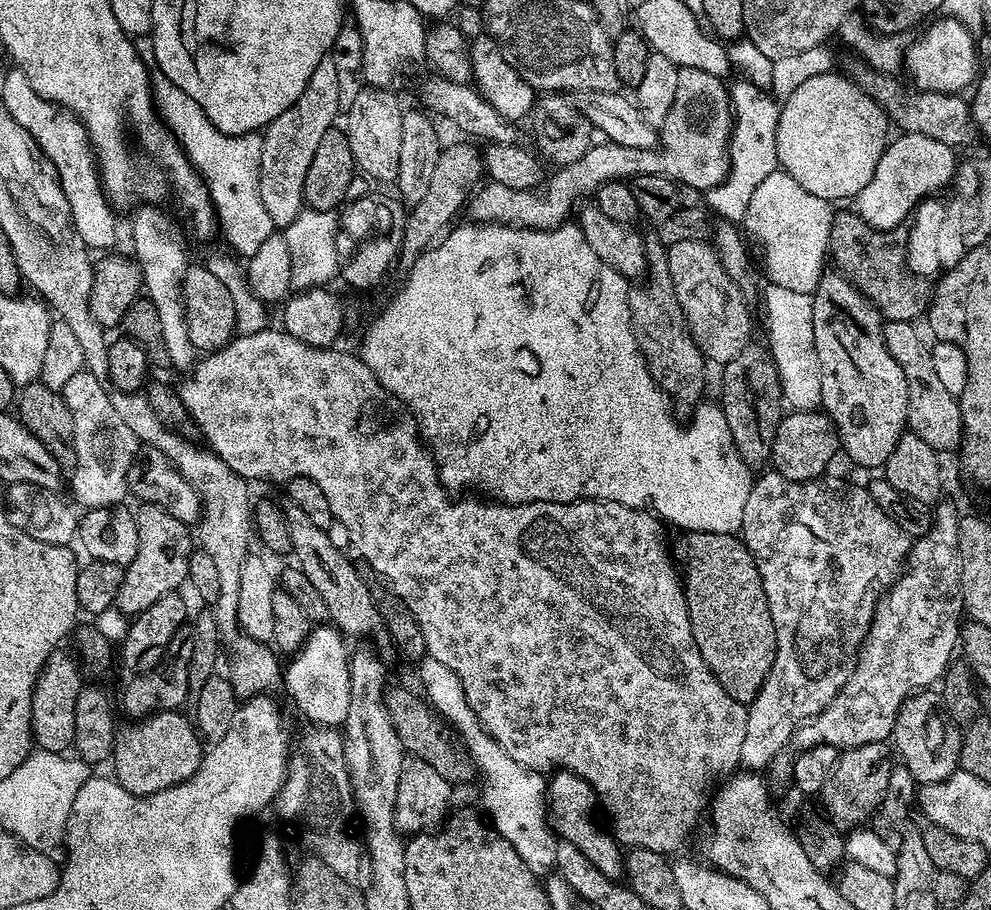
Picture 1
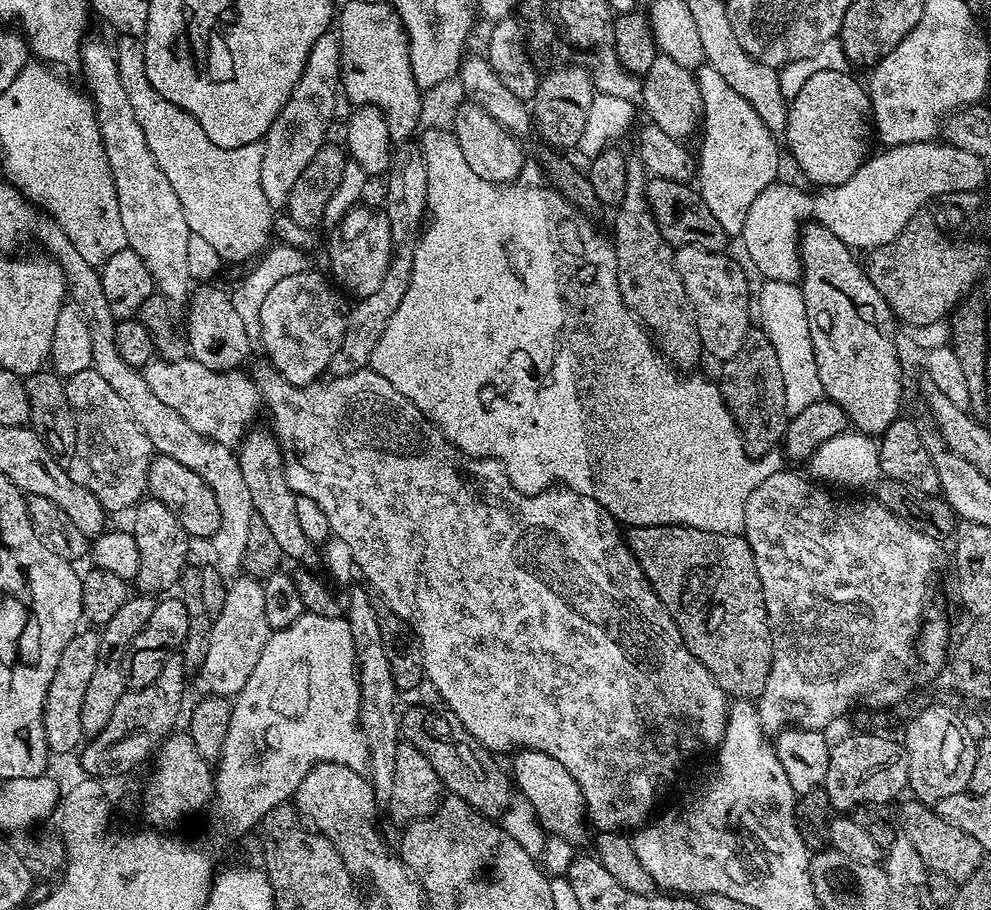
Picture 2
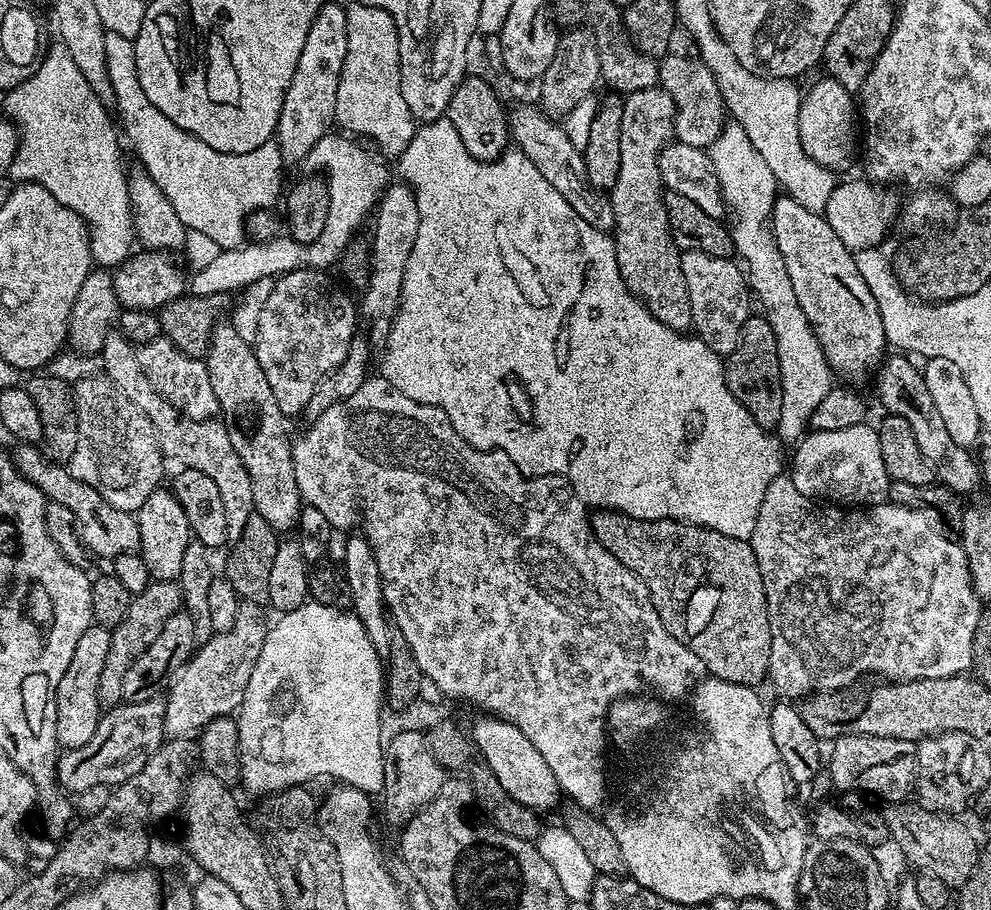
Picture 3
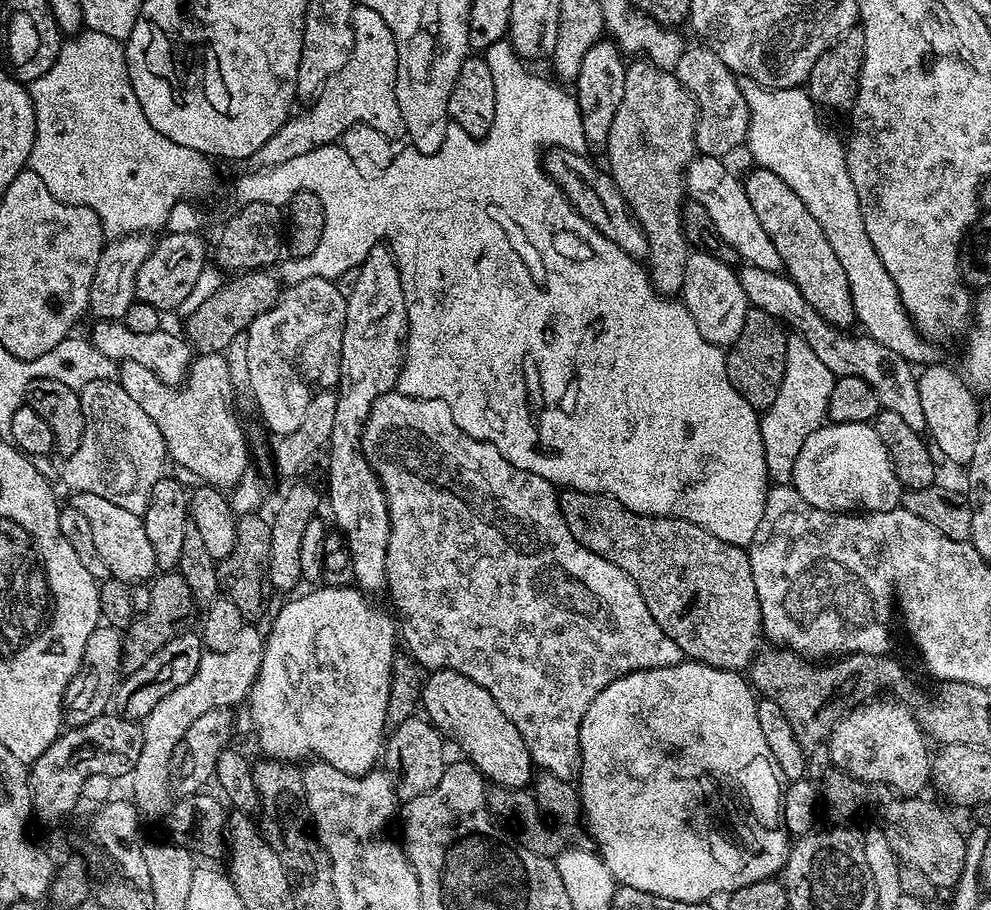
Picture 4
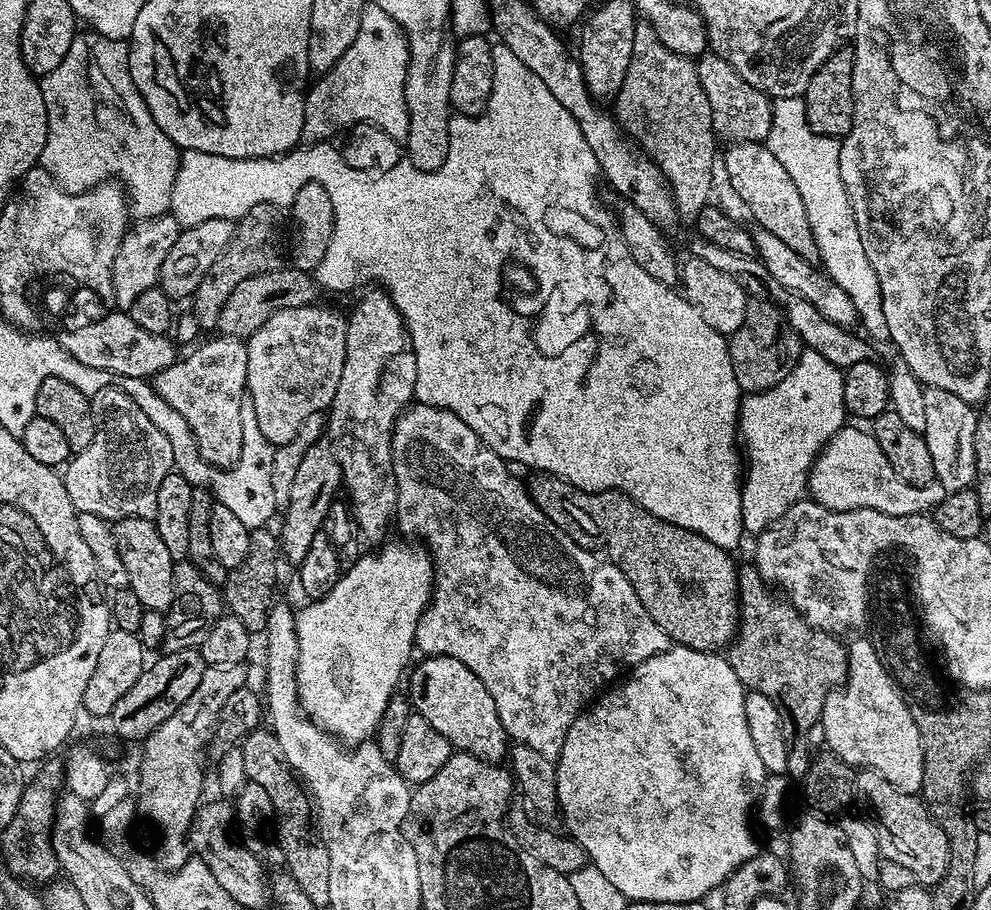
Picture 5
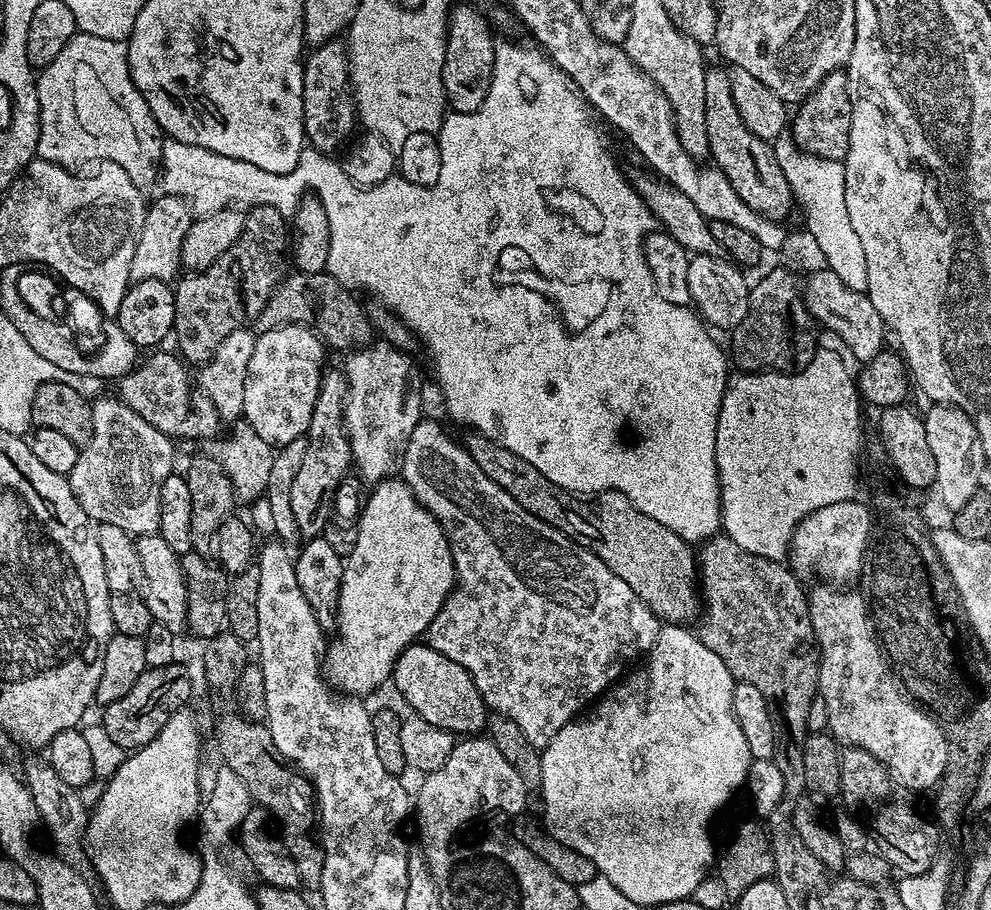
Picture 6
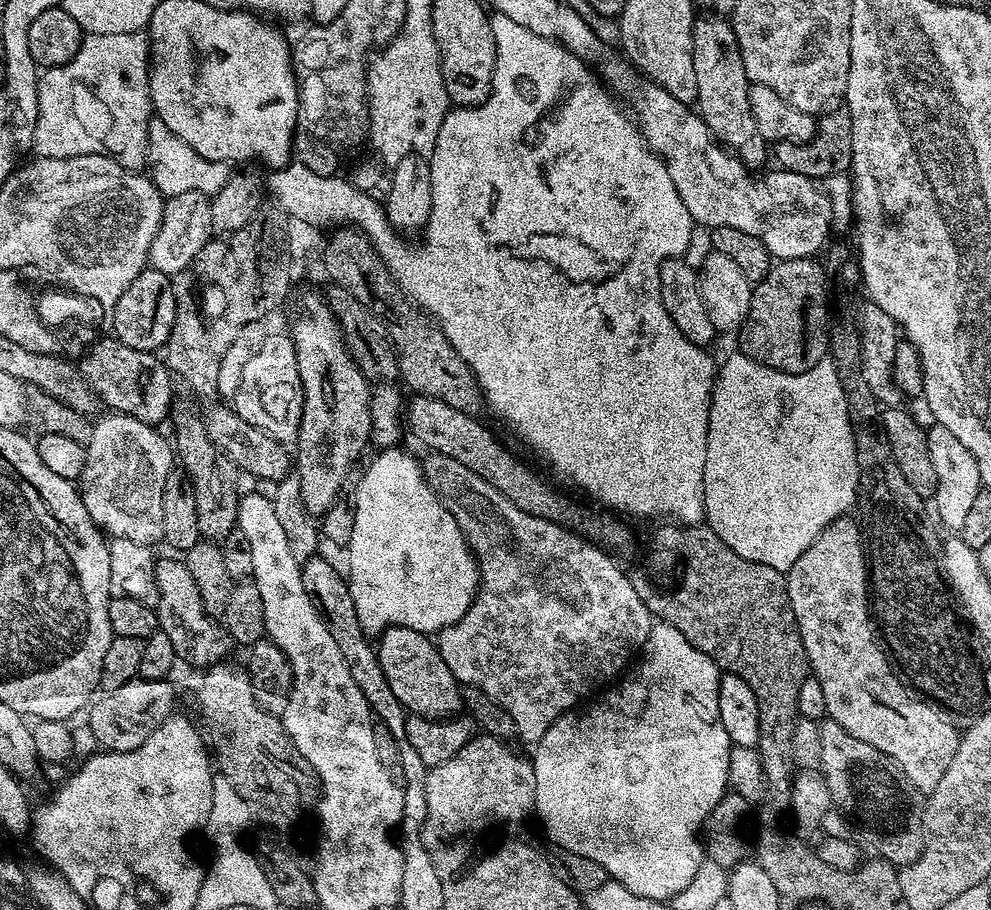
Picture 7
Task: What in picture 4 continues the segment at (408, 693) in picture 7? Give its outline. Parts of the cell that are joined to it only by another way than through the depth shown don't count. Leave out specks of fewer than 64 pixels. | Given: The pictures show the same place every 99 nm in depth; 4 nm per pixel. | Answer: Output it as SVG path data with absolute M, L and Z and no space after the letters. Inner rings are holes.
M438 668L427 673L420 689L420 703L422 712L431 720L435 728L440 729L445 737L450 738L461 748L463 755L476 769L482 773L493 785L501 788L528 788L534 779L534 761L528 744L522 738L518 726L502 714L498 702L490 698L490 690L482 690L478 682L466 678L466 674L458 674L449 668Z

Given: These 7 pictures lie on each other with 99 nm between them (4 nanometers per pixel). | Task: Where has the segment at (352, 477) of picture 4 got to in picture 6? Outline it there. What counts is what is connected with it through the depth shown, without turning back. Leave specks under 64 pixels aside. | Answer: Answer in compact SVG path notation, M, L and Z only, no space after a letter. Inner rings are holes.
M371 342L361 347L359 350L353 351L352 356L348 361L342 365L342 371L345 376L348 377L348 400L344 404L344 429L348 431L348 441L350 442L350 450L352 451L352 463L355 471L360 471L360 476L364 480L369 480L369 485L375 486L382 480L387 480L393 475L392 472L397 471L398 465L402 460L402 453L405 446L408 444L410 434L414 434L414 426L420 423L422 419L422 413L420 413L420 372L412 365L412 360L407 351L395 348L394 345L387 342Z

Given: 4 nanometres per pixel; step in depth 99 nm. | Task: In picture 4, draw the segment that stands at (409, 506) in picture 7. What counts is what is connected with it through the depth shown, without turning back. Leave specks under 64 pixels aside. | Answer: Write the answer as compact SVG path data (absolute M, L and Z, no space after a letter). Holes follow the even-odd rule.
M313 587L308 590L312 592L277 610L272 629L266 632L262 666L250 693L252 720L265 757L285 762L315 758L351 776L365 776L377 767L376 759L381 759L386 744L386 702L392 663L398 655L398 624L375 608L359 588L324 587Z

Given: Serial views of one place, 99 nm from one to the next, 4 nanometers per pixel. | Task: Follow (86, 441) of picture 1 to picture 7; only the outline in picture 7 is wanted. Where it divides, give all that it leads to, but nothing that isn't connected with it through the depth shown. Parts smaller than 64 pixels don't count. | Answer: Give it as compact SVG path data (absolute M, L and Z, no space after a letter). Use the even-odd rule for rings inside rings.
M108 414L101 424L95 425L90 442L87 444L88 457L78 481L78 491L90 518L97 528L109 537L130 538L130 542L138 542L149 546L159 545L164 538L162 530L162 486L166 486L164 476L164 448L160 448L160 440L152 436L155 427L144 424L132 416ZM96 452L116 452L116 460L104 460L104 456L96 456Z

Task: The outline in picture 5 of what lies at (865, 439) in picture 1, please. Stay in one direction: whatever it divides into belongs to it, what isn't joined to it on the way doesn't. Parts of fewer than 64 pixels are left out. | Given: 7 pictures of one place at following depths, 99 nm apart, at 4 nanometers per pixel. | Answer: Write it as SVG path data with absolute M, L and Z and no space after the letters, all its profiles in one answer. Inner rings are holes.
M742 142L729 143L722 152L722 168L728 175L728 184L732 192L744 203L744 208L756 219L756 228L774 234L779 241L786 242L795 254L808 261L815 261L816 243L814 230L810 230L810 218L806 218L806 205L802 202L802 194L798 194L798 186L794 186L790 174L786 174L786 166L770 154L767 143Z

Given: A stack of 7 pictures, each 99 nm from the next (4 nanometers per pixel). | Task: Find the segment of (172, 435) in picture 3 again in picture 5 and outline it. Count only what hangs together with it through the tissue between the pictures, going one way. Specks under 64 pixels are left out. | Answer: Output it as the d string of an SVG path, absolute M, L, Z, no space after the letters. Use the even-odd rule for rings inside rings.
M217 335L201 348L193 347L188 357L151 377L153 390L165 399L192 428L205 463L228 470L239 460L242 448L241 407L248 387L248 346L233 336Z

